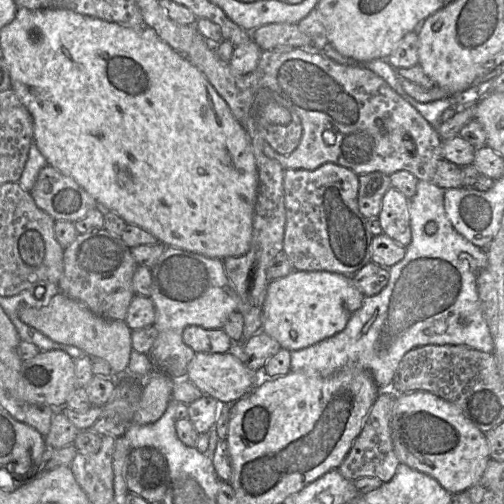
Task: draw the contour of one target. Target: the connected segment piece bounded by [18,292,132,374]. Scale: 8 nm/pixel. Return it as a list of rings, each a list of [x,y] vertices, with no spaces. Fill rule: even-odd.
[[[62,292],[54,295],[49,304],[40,309],[22,306],[18,311],[18,316],[22,322],[38,330],[52,341],[75,346],[90,357],[100,357],[104,359],[114,374],[123,374],[128,367],[130,354],[132,352],[132,330],[127,326],[124,320],[101,318],[91,312],[83,303],[64,295]]]

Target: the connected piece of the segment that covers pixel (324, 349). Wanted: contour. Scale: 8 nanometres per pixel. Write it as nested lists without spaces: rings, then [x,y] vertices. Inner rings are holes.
[[[418,181],[416,193],[409,200],[411,241],[402,260],[388,269],[387,285],[377,295],[364,298],[362,306],[350,317],[341,332],[314,345],[291,351],[291,370],[328,377],[343,369],[358,367],[369,372],[379,388],[389,388],[403,356],[414,348],[425,345],[465,345],[493,353],[493,337],[477,290],[477,278],[487,265],[487,252],[454,229],[444,209],[445,190],[432,182]],[[428,222],[437,225],[437,230],[432,235],[426,234],[424,230]],[[460,318],[465,318],[462,324]],[[439,320],[446,323],[446,330],[441,333],[437,333],[434,328],[435,322]]]

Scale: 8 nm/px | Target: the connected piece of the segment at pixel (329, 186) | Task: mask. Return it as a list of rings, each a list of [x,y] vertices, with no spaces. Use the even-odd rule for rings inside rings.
[[[325,163],[314,170],[286,169],[283,180],[286,224],[283,252],[295,270],[328,271],[346,276],[354,275],[371,261],[373,235],[358,208],[359,176],[350,169]]]

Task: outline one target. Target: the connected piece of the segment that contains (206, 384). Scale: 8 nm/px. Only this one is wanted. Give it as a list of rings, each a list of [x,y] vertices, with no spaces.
[[[232,352],[196,353],[188,365],[187,377],[199,390],[222,403],[234,403],[259,386],[266,378],[248,368]]]

